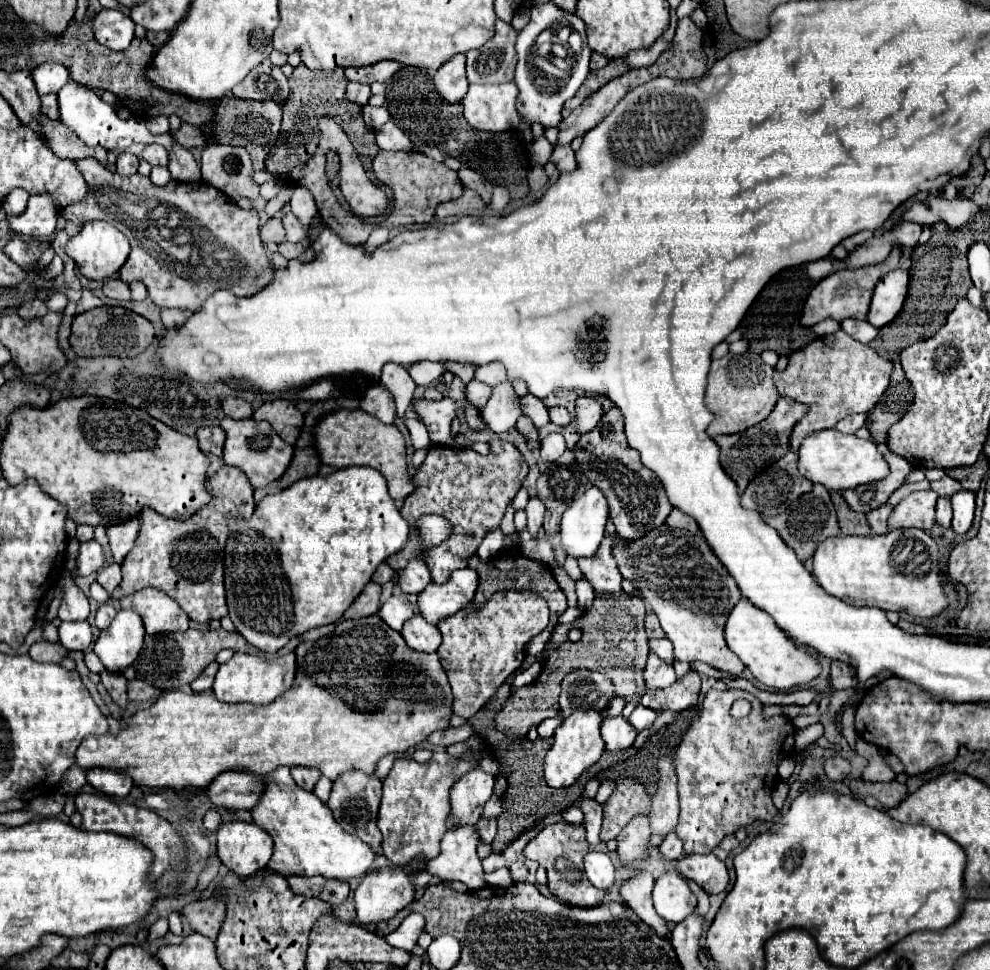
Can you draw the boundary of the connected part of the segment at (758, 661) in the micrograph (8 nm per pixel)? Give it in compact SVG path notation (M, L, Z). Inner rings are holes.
M740 600L736 608L728 616L726 624L726 644L732 652L736 652L738 658L744 660L748 670L766 686L778 688L778 690L790 690L794 686L804 686L812 682L820 672L820 662L808 654L806 650L798 648L786 632L778 628L774 618L770 618L764 610L756 608L748 600Z

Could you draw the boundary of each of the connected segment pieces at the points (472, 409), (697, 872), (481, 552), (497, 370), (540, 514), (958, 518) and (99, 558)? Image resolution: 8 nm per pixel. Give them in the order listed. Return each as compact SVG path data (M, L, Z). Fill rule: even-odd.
M470 402L462 406L464 408L464 416L466 416L466 422L470 426L470 430L478 432L480 430L480 410L476 406L472 406Z
M714 854L686 856L676 864L678 864L678 870L688 880L694 880L706 894L718 894L728 886L726 864L718 860Z
M500 528L490 531L478 547L477 556L482 561L493 560L494 556L500 553L504 538L505 536Z
M490 362L486 366L480 366L476 370L474 378L480 380L480 382L484 382L484 384L488 384L488 386L496 386L502 380L506 380L506 368L502 364L498 364L498 362Z
M532 496L528 506L526 506L526 514L528 514L528 530L530 534L536 538L538 534L538 528L542 526L542 520L544 520L544 512L546 512L546 506L544 502L538 498L538 496Z
M956 492L952 496L952 508L954 508L954 518L952 518L952 530L956 534L966 534L972 526L974 520L974 494L972 492Z
M96 540L80 544L78 554L78 576L90 576L104 566L104 550Z

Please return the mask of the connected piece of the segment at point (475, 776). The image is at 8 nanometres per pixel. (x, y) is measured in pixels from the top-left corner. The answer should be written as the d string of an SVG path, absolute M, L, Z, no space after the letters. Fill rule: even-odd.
M480 768L464 774L450 792L450 814L448 830L460 824L476 824L482 816L484 804L490 800L494 790L494 776L482 772Z

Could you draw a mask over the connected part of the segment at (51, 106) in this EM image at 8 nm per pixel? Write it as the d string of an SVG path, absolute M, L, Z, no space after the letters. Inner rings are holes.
M46 94L46 96L42 96L42 112L44 112L50 120L58 120L58 118L60 118L58 96L56 96L56 94Z

